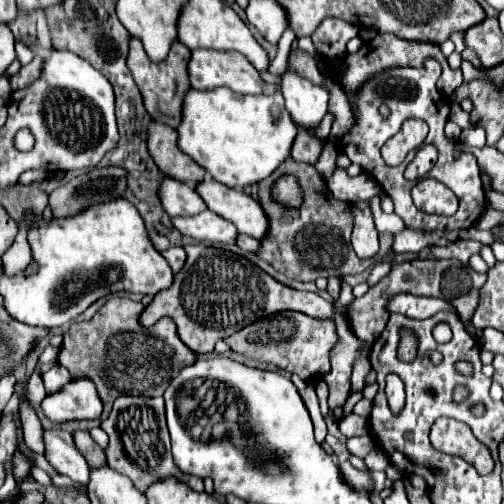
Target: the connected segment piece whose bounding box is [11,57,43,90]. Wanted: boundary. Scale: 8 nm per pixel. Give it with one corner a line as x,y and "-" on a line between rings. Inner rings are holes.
35,57
30,64
22,66
20,71
11,78
11,86
13,86
13,90
25,88
25,84
33,82
35,78
39,78
42,64
43,59

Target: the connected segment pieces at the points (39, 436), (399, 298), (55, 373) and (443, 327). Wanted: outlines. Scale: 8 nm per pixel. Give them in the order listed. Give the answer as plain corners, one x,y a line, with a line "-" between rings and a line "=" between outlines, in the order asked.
19,400
19,414
21,414
23,438
25,438
27,446
29,446
33,452
43,454
43,426
41,426
41,420
37,418
35,410
29,408
23,400
=
410,293
395,294
389,298
387,302
387,312
401,312
403,316
415,318
415,320
425,320
429,316
433,316
439,310
455,310
449,302
439,300
439,298
431,296
416,296
=
63,366
53,368
53,370
45,372
45,376
43,376
43,382
45,382
45,390
47,390
47,394
59,392
69,380
71,380
71,374
=
439,323
433,329
433,337
439,344
447,343
452,339
452,331
447,323

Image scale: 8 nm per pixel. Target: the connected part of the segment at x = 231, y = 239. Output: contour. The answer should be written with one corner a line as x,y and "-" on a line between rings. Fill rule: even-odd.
205,210
197,216
189,216
189,218
171,218
171,222
175,224
175,230
179,230
183,236
195,238
197,242
225,242
225,244
235,244
237,238
237,228
229,222
223,220
221,216
213,214
211,210

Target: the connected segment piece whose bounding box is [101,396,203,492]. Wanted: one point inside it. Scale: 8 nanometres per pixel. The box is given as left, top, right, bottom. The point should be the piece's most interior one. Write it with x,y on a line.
139,447

